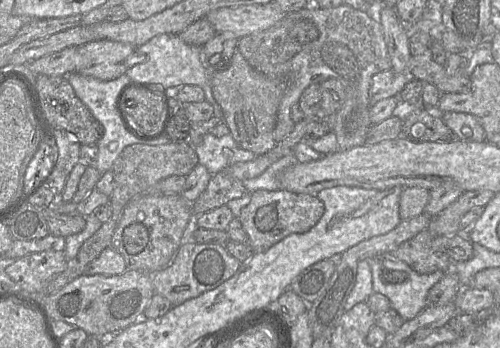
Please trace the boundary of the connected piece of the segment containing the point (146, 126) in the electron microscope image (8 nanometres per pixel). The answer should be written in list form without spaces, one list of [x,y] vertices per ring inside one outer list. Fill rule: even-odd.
[[[129,88],[123,93],[120,105],[134,128],[147,134],[162,130],[166,107],[161,95],[145,89]]]

